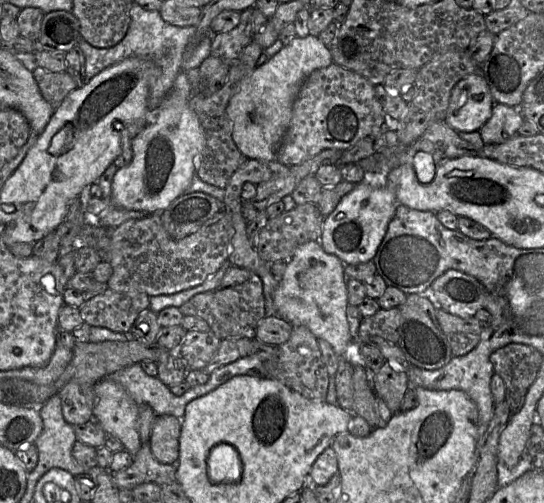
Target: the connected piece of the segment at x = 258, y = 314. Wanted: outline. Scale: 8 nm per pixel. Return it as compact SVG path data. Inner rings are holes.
M231 266L220 285L212 290L198 293L179 307L184 316L194 316L206 321L219 339L254 337L259 322L267 317L263 283L260 277L248 269Z

